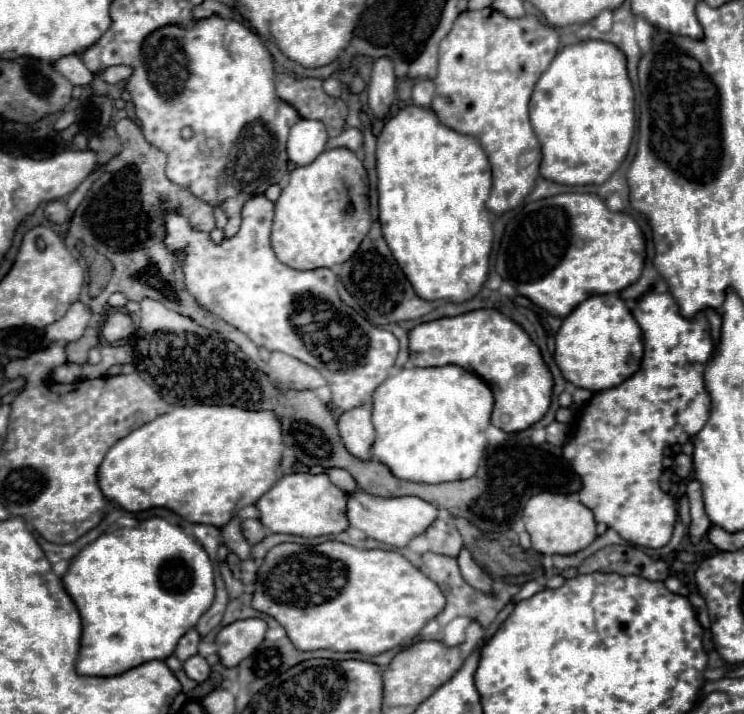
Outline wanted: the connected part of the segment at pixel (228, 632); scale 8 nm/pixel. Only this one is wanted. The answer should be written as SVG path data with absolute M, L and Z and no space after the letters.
M261 618L237 620L225 628L215 638L217 656L225 668L235 668L241 660L251 656L255 648L263 642L267 624Z

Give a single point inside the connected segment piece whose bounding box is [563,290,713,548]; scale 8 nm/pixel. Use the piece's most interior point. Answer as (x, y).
(617, 448)

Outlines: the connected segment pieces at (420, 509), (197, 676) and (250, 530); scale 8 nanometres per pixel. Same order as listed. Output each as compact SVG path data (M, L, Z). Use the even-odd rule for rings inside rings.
M353 492L347 498L347 520L351 528L357 528L365 532L369 538L375 538L379 542L391 544L391 546L405 546L413 536L423 534L431 522L439 516L439 510L435 504L429 504L425 500L419 500L417 496L403 496L403 498L379 498L371 496L367 492Z
M199 654L197 656L191 656L189 660L185 660L183 662L183 670L185 670L187 678L191 678L195 682L205 682L209 678L209 672L211 672L209 664Z
M241 520L241 532L245 536L245 540L253 546L257 542L261 542L267 534L267 530L263 528L263 524L259 520Z

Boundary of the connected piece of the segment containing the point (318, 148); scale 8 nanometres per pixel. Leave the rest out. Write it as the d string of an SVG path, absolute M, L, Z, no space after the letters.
M301 118L289 132L289 140L287 140L289 160L297 166L311 164L325 150L327 140L329 136L321 120Z

